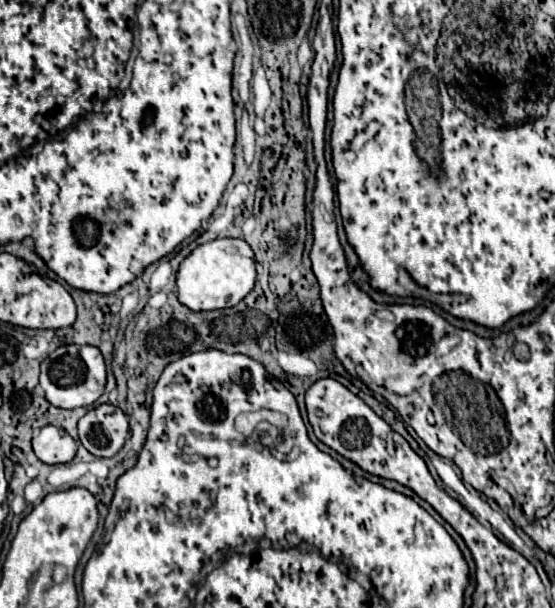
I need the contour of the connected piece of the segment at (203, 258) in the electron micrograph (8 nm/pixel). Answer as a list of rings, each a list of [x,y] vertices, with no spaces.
[[[216,238],[212,242],[200,244],[190,256],[182,260],[176,274],[178,300],[194,312],[232,308],[254,288],[254,280],[256,270],[252,248],[240,238]]]

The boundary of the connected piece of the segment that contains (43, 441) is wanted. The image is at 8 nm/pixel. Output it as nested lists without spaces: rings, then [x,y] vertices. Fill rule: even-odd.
[[[44,426],[32,440],[34,454],[44,464],[68,464],[76,454],[76,442],[66,430],[56,426]]]

